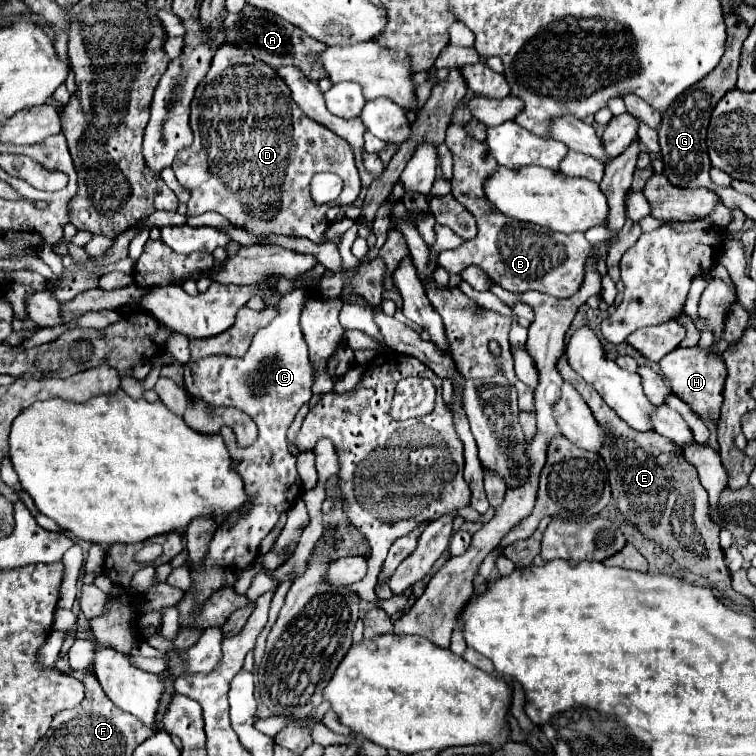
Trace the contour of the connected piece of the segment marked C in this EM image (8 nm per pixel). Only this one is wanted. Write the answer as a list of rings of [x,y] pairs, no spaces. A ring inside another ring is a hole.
[[[283,307],[281,311],[283,313],[277,315],[267,327],[255,333],[251,347],[243,357],[209,355],[199,361],[185,363],[185,391],[189,399],[201,399],[211,409],[235,407],[247,413],[259,429],[257,441],[245,449],[238,447],[231,428],[224,426],[220,431],[233,457],[235,471],[245,483],[247,501],[243,507],[235,509],[223,519],[211,541],[205,567],[197,573],[191,573],[199,601],[205,601],[215,589],[233,585],[237,581],[237,577],[257,559],[261,539],[275,527],[281,513],[291,509],[299,497],[299,489],[303,491],[297,459],[289,453],[285,435],[301,405],[311,397],[315,367],[309,359],[309,349],[299,327],[297,309]]]

